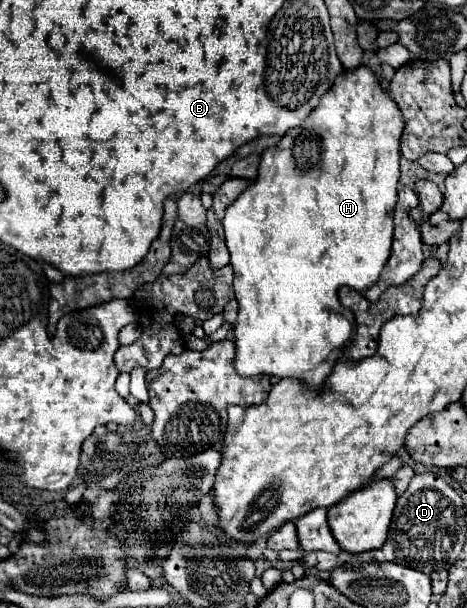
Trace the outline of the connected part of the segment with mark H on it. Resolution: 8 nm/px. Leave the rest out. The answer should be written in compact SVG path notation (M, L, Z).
M361 66L357 70L345 70L331 90L321 98L319 106L305 118L305 122L293 130L289 130L273 148L267 148L261 154L261 164L259 164L259 176L257 180L229 206L225 218L223 218L223 228L225 228L225 242L231 254L231 266L235 270L235 280L233 280L233 290L235 298L239 302L239 318L233 328L235 332L235 360L233 368L237 374L253 378L253 376L275 376L275 378L293 378L301 382L301 386L313 388L319 392L325 386L325 380L329 378L333 366L339 360L339 354L349 346L353 340L353 312L345 306L341 306L337 298L339 286L348 286L357 291L366 291L379 280L379 274L383 272L383 266L391 254L391 242L393 242L393 208L397 202L397 182L399 182L399 138L403 132L403 118L397 108L397 104L385 94L381 88L379 80L375 74L367 68Z

